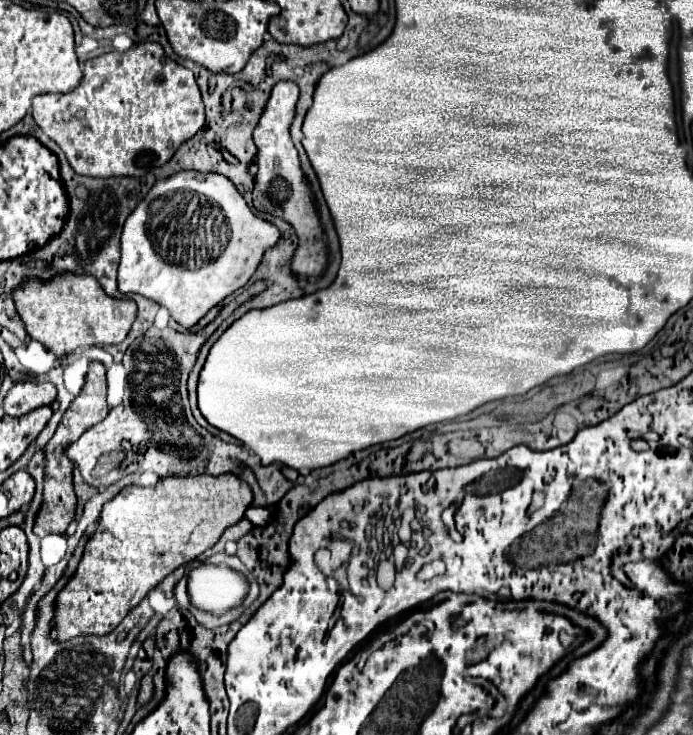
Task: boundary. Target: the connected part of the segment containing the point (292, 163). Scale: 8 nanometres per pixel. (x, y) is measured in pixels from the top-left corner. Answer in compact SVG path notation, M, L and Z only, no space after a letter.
M278 83L272 89L270 101L260 117L258 127L254 129L254 141L258 147L256 155L256 185L254 185L254 207L258 211L272 213L274 217L282 217L288 221L300 239L298 249L294 253L292 269L296 275L304 277L318 277L328 261L324 231L320 227L320 219L314 209L314 201L308 189L308 183L304 179L304 173L300 169L298 151L290 139L290 125L296 115L296 101L298 101L298 87L292 83Z

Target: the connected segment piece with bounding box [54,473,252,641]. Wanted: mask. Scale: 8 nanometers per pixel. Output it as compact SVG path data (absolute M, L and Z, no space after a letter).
M186 475L186 477L168 477L158 481L154 487L124 487L112 501L102 509L98 529L88 539L84 557L56 599L54 613L54 631L58 641L68 641L78 635L104 635L112 633L118 623L136 607L146 593L156 587L166 575L176 571L180 565L194 561L206 549L212 549L220 535L236 525L244 511L252 503L252 489L246 481L236 475Z

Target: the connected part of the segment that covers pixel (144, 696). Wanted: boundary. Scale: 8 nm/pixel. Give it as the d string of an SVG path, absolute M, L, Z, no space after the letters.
M144 675L142 683L140 683L140 693L138 693L138 705L146 705L154 695L154 683L150 675Z

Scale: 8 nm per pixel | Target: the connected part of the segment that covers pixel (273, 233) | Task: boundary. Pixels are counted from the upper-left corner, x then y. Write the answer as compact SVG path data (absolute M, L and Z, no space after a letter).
M182 171L164 181L158 181L144 201L132 211L122 231L122 259L118 267L120 293L138 293L166 307L174 321L190 329L196 325L214 305L228 295L242 289L256 273L262 257L268 249L276 247L280 231L256 217L234 183L216 173Z

